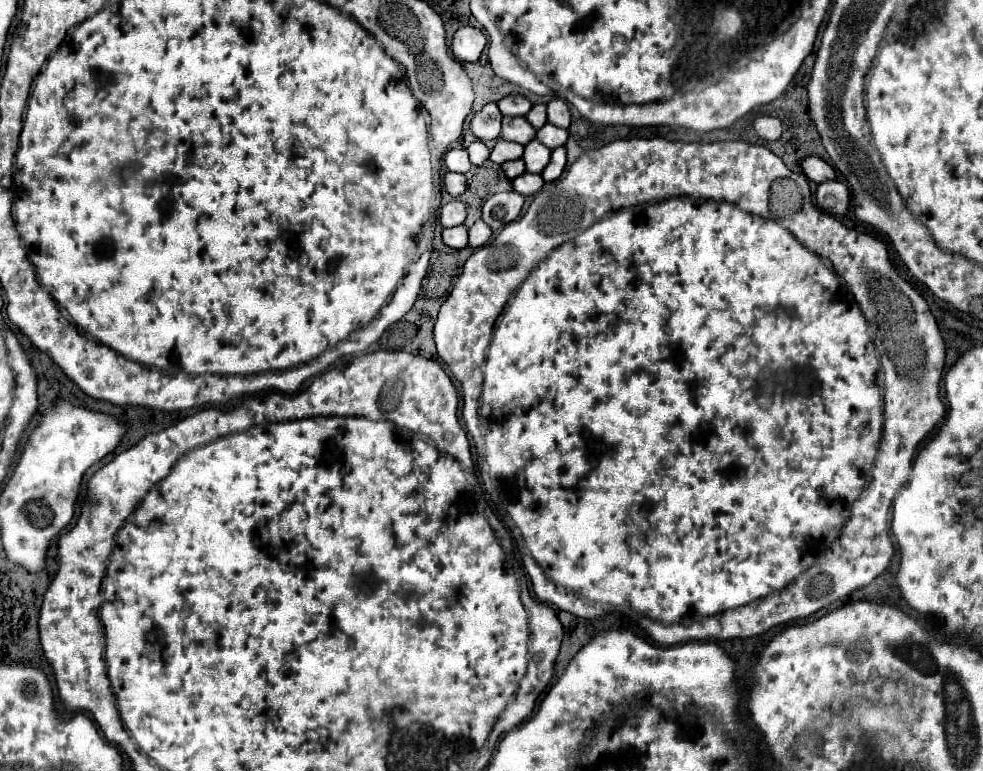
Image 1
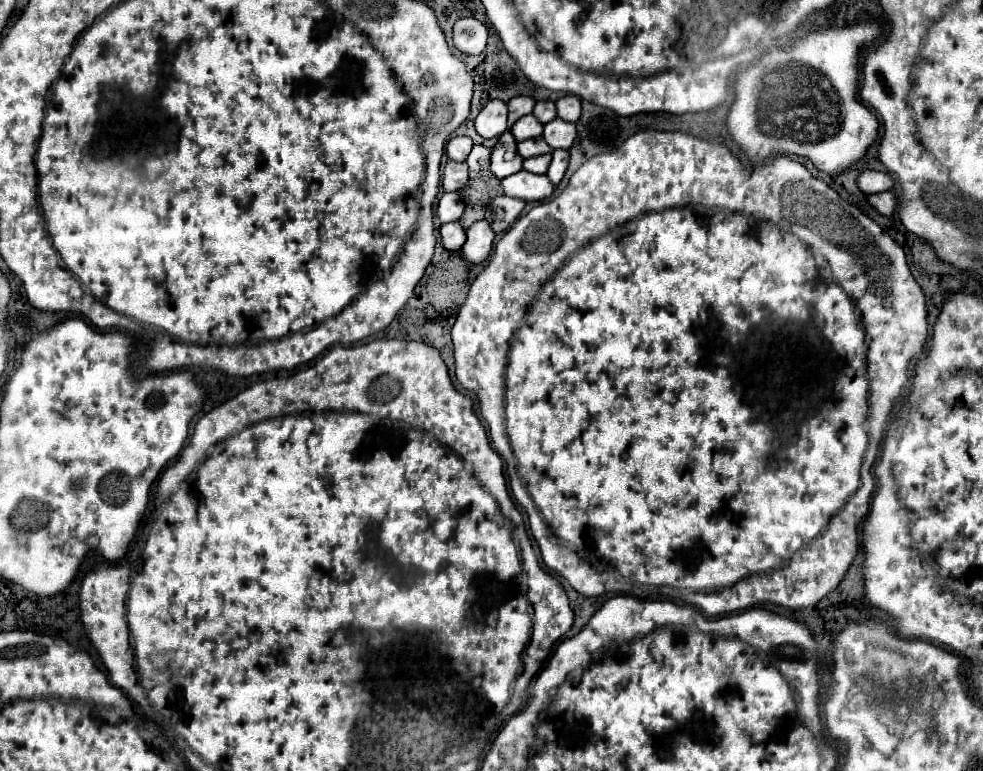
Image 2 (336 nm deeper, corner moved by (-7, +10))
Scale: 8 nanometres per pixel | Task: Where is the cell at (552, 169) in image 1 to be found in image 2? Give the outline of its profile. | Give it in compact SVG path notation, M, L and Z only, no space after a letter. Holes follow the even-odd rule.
M554 150L552 152L552 164L546 172L546 176L550 178L550 182L556 186L562 178L564 178L564 172L568 168L568 150Z

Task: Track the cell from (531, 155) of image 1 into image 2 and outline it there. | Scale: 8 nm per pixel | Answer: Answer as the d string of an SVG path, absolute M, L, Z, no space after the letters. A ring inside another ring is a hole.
M550 154L528 158L528 160L524 160L522 166L524 166L524 170L528 170L532 174L546 174L546 170L550 166Z

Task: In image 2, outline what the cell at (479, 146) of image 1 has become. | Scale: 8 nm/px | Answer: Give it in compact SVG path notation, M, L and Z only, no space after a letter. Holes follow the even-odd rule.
M474 146L472 152L468 154L466 158L466 164L470 166L470 170L474 172L480 172L480 170L486 170L490 166L490 150L486 146Z

